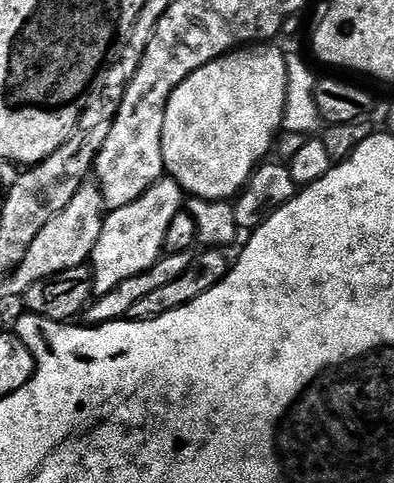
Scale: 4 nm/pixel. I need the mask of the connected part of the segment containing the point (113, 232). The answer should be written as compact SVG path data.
M161 179L133 203L112 209L103 218L101 233L89 258L91 287L96 294L108 293L133 275L141 275L163 256L163 239L173 215L184 208L185 194L174 181Z

